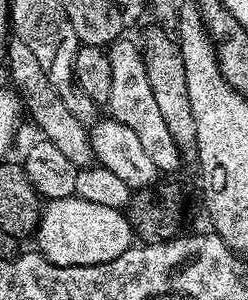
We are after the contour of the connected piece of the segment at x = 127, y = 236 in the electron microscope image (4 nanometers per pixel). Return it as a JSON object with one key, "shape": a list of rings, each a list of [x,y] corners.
{"shape":[[[72,195],[47,201],[42,206],[33,240],[39,244],[36,245],[39,254],[54,265],[96,265],[109,263],[117,259],[117,255],[125,255],[125,251],[133,245],[133,230],[126,212],[101,207],[97,203],[89,203]]]}

